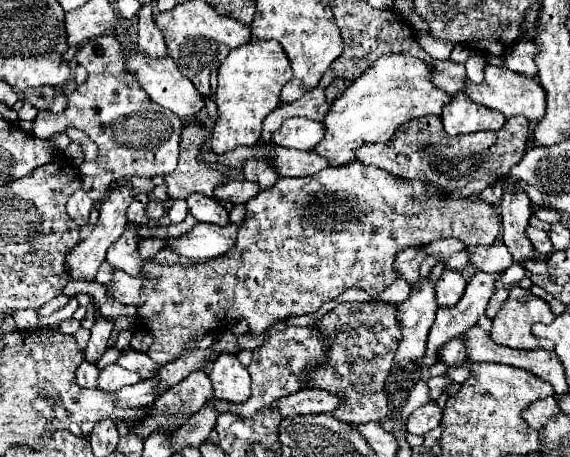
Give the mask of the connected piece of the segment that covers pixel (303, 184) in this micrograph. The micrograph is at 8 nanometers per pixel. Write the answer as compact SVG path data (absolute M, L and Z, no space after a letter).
M350 161L346 165L340 165L340 167L328 167L316 175L310 175L310 177L300 177L300 179L292 179L292 177L280 177L276 181L276 185L272 185L270 189L264 189L260 191L260 195L256 195L256 199L250 199L246 203L246 217L244 221L240 223L238 227L238 233L236 233L236 241L232 245L232 249L226 253L226 255L220 255L220 257L214 257L214 259L206 259L202 263L198 263L196 267L182 267L182 265L166 265L166 263L156 263L154 259L146 259L144 265L142 265L142 271L138 277L134 275L128 275L124 271L114 271L114 277L112 281L108 283L112 287L112 295L120 301L120 303L128 303L128 305L134 305L136 307L136 317L140 323L144 323L146 331L152 335L154 343L152 347L148 349L148 355L152 361L160 363L160 365L166 365L170 361L174 361L188 345L188 341L194 339L194 335L199 331L204 333L221 332L229 328L236 320L246 319L248 321L248 327L250 327L250 333L252 335L264 335L264 331L274 325L276 321L284 319L286 315L306 315L306 313L316 313L324 303L334 301L338 299L338 295L342 295L346 289L364 289L368 295L372 297L378 297L388 285L392 285L396 279L398 279L398 273L394 271L394 259L396 259L396 253L404 247L412 247L412 245L424 245L424 243L432 243L436 239L444 239L444 237L456 237L460 239L466 247L478 247L478 245L492 245L500 231L494 229L498 227L498 211L494 205L486 203L480 195L470 195L470 197L460 197L460 199L452 199L448 197L446 193L442 193L440 189L432 187L432 183L424 183L424 181L418 181L418 179L402 179L402 177L396 177L384 169L376 169L376 167L370 167L370 165L364 165L360 161Z

